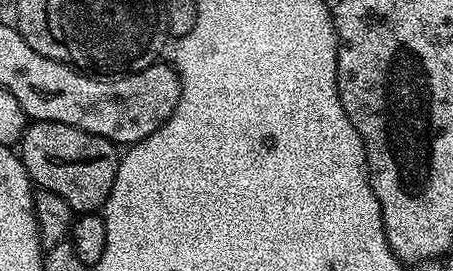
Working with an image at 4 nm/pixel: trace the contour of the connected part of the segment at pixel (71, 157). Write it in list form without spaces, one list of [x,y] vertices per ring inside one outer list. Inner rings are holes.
[[[32,121],[18,142],[18,156],[31,177],[33,186],[48,189],[54,195],[62,195],[62,199],[66,199],[68,206],[77,214],[95,213],[103,206],[113,186],[120,158],[117,146],[106,138],[53,121]]]

